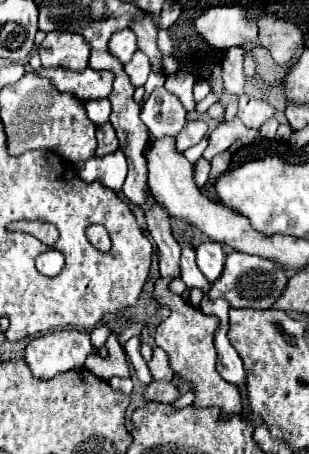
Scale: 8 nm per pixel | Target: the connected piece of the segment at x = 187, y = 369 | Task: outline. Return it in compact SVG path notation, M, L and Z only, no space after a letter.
M159 278L155 284L155 300L157 302L165 302L171 308L169 318L165 318L159 326L157 326L157 334L155 334L155 344L159 348L163 348L169 356L169 366L175 374L175 378L179 378L179 382L187 382L189 390L195 394L193 406L195 408L211 408L211 406L219 406L221 410L221 420L225 420L231 414L239 414L243 404L241 404L241 394L239 390L225 382L219 374L217 374L217 352L215 352L215 332L219 328L219 318L217 316L209 316L203 314L201 308L195 308L187 302L181 300L181 296L175 296L167 290L169 280L167 278Z

